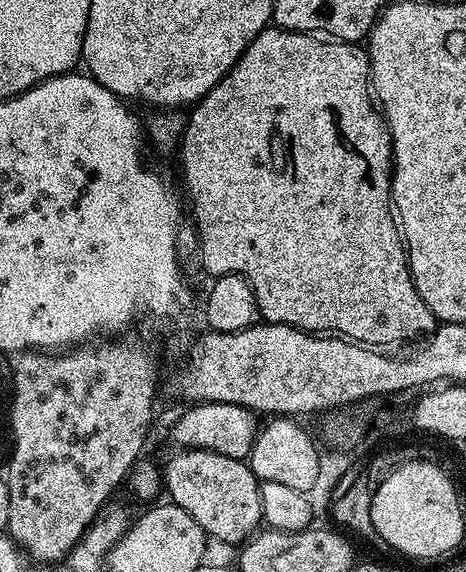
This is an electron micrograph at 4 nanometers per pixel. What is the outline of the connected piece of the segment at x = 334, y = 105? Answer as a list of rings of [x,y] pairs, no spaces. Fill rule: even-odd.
[[[268,26],[268,27],[266,27],[266,28],[264,28],[264,29],[263,29],[263,32],[262,32],[262,33],[261,33],[261,34],[257,34],[257,38],[253,38],[253,42],[252,42],[252,43],[251,43],[251,45],[250,45],[250,46],[248,46],[248,48],[246,48],[246,49],[245,49],[245,51],[244,51],[244,52],[243,52],[243,53],[242,53],[242,54],[241,54],[241,58],[240,58],[240,59],[239,59],[239,61],[238,61],[238,62],[237,62],[237,63],[236,63],[236,64],[234,64],[234,66],[232,66],[232,68],[231,68],[231,69],[230,69],[230,70],[229,70],[229,71],[227,71],[227,73],[226,73],[226,74],[225,74],[225,78],[221,78],[221,82],[217,82],[217,86],[213,86],[213,90],[209,90],[209,94],[205,94],[205,95],[204,95],[204,96],[202,96],[202,97],[201,97],[201,99],[200,99],[200,100],[199,100],[199,102],[198,102],[198,104],[196,104],[196,105],[194,105],[194,107],[192,107],[192,108],[191,108],[191,109],[190,109],[190,112],[191,112],[191,117],[190,117],[190,116],[189,116],[189,115],[188,115],[188,116],[187,116],[187,117],[186,117],[186,120],[185,120],[185,123],[184,123],[184,126],[183,126],[183,134],[182,134],[182,137],[181,137],[181,149],[182,149],[182,148],[183,148],[183,180],[184,180],[184,182],[185,182],[185,183],[187,183],[187,192],[188,192],[188,194],[189,194],[189,195],[191,195],[191,200],[192,200],[192,204],[191,204],[191,208],[190,208],[190,204],[189,204],[189,212],[190,212],[190,215],[191,215],[191,212],[192,212],[192,214],[193,214],[193,215],[195,215],[195,228],[196,228],[196,230],[197,230],[197,231],[199,231],[199,252],[200,252],[200,254],[201,254],[201,255],[203,255],[203,268],[204,268],[204,270],[205,270],[205,271],[207,271],[207,272],[208,272],[208,274],[209,274],[209,275],[208,275],[208,277],[211,277],[211,278],[214,278],[214,277],[217,277],[217,276],[242,276],[242,277],[243,277],[243,279],[244,279],[244,280],[246,280],[246,281],[247,281],[247,283],[248,283],[248,284],[250,284],[250,285],[251,285],[251,289],[252,289],[252,290],[253,290],[253,294],[254,294],[254,295],[255,295],[255,301],[256,301],[256,302],[257,302],[257,306],[258,306],[258,307],[259,307],[259,315],[260,315],[260,317],[262,317],[262,319],[263,319],[263,320],[264,320],[264,321],[266,321],[266,323],[268,323],[268,324],[288,324],[288,325],[289,325],[289,326],[293,326],[293,327],[294,327],[294,328],[300,328],[300,329],[301,329],[301,330],[302,330],[302,331],[303,331],[303,332],[313,332],[313,333],[316,333],[316,334],[334,334],[334,335],[336,335],[336,336],[338,336],[338,337],[340,337],[340,338],[346,338],[346,339],[348,339],[348,340],[353,340],[353,341],[355,341],[355,343],[357,343],[357,344],[366,344],[366,345],[368,345],[368,346],[387,346],[387,345],[383,345],[383,344],[395,344],[395,343],[396,343],[396,344],[395,344],[395,345],[398,345],[398,344],[399,344],[399,343],[400,343],[400,342],[419,342],[419,341],[422,341],[422,340],[423,340],[423,339],[424,339],[424,338],[426,338],[426,337],[428,337],[428,336],[430,336],[430,335],[431,335],[431,333],[432,333],[432,332],[434,332],[434,331],[435,331],[435,329],[436,329],[436,327],[437,327],[437,321],[436,321],[436,318],[435,318],[435,316],[434,316],[434,315],[433,315],[433,314],[432,314],[432,312],[431,312],[431,311],[430,311],[430,310],[429,310],[429,306],[425,306],[425,302],[424,302],[424,301],[423,301],[423,299],[422,299],[422,298],[421,298],[421,294],[417,294],[417,286],[416,286],[416,285],[415,285],[415,283],[414,283],[414,282],[413,282],[413,278],[412,278],[412,277],[411,277],[411,271],[410,271],[410,270],[409,270],[409,262],[408,262],[408,261],[407,261],[407,247],[405,247],[405,246],[404,246],[404,245],[403,245],[403,234],[402,234],[402,232],[400,232],[400,231],[399,231],[399,226],[398,226],[398,223],[397,223],[397,217],[396,217],[396,215],[395,215],[395,213],[394,213],[394,211],[393,211],[393,205],[392,205],[392,203],[391,203],[391,170],[392,170],[392,167],[393,167],[393,161],[392,161],[392,158],[391,158],[391,135],[390,135],[390,134],[389,134],[389,130],[388,130],[388,129],[387,129],[387,122],[386,122],[386,120],[384,120],[384,119],[383,119],[383,113],[382,113],[382,111],[380,111],[380,109],[379,109],[379,108],[378,108],[378,107],[376,107],[376,105],[375,105],[375,104],[374,104],[374,103],[373,103],[373,93],[372,93],[372,91],[371,91],[371,89],[370,89],[370,87],[369,87],[369,85],[370,85],[370,82],[371,82],[371,59],[369,59],[369,58],[368,58],[368,57],[367,57],[367,50],[366,50],[366,47],[363,47],[363,46],[360,46],[360,45],[359,45],[359,44],[358,44],[358,43],[355,43],[355,42],[344,42],[344,41],[341,41],[341,40],[337,40],[337,39],[334,39],[334,38],[320,38],[320,37],[319,37],[319,36],[318,36],[318,35],[315,35],[315,34],[312,34],[312,33],[310,33],[310,32],[290,32],[290,31],[289,31],[289,30],[285,30],[285,29],[284,29],[284,28],[281,28],[281,27],[278,27],[278,26]]]

